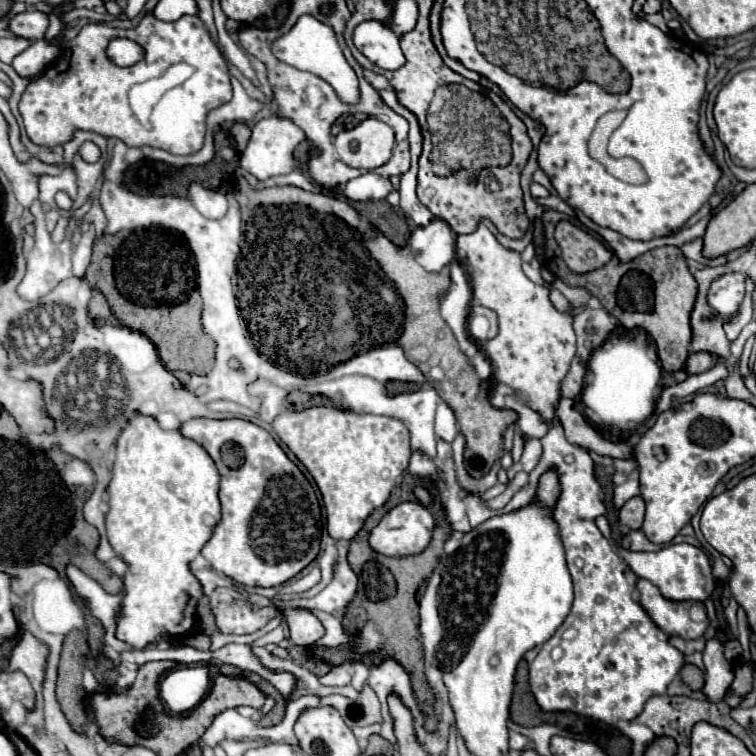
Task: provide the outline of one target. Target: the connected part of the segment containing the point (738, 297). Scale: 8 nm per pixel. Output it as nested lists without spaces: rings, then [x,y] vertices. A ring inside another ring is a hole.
[[[724,274],[708,290],[708,302],[720,318],[730,318],[738,312],[738,306],[744,298],[744,274]]]

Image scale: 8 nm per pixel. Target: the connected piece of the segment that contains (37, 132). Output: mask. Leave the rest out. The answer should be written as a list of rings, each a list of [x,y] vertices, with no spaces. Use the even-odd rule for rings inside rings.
[[[146,14],[132,30],[86,24],[74,40],[64,42],[62,56],[42,76],[30,80],[18,110],[28,138],[46,148],[70,142],[76,130],[100,130],[102,136],[118,138],[130,147],[152,146],[172,154],[194,154],[204,144],[206,114],[230,98],[232,86],[226,60],[202,20],[198,16],[184,16],[176,22],[162,22]],[[112,38],[132,38],[144,46],[146,58],[130,68],[112,64],[106,56],[106,46]],[[160,74],[164,74],[164,92],[170,92],[158,102],[158,80],[148,78],[158,78]],[[132,82],[144,82],[130,92],[134,110],[142,112],[148,110],[148,104],[158,102],[150,114],[150,126],[142,126],[128,106],[128,86]]]

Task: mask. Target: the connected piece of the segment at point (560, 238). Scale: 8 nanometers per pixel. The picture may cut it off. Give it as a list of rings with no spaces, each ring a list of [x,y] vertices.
[[[560,221],[555,228],[555,240],[563,251],[563,260],[572,272],[584,274],[604,266],[610,260],[610,250],[594,236],[569,221]]]

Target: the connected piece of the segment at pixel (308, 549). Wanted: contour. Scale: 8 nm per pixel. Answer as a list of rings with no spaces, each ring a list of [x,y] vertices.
[[[194,418],[184,422],[180,432],[210,454],[222,478],[222,520],[202,548],[208,564],[244,586],[280,586],[304,570],[320,546],[320,504],[310,482],[276,440],[264,428],[236,418]]]

